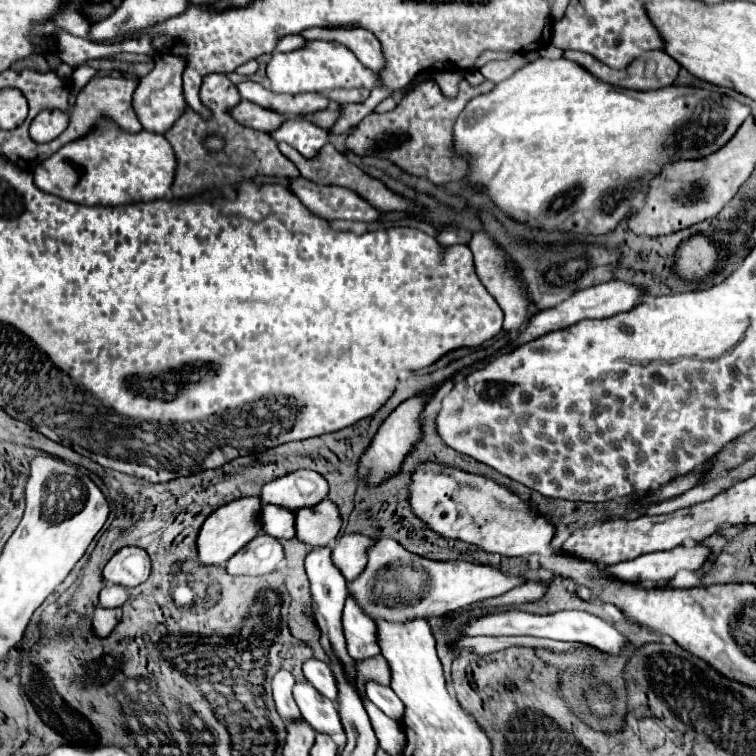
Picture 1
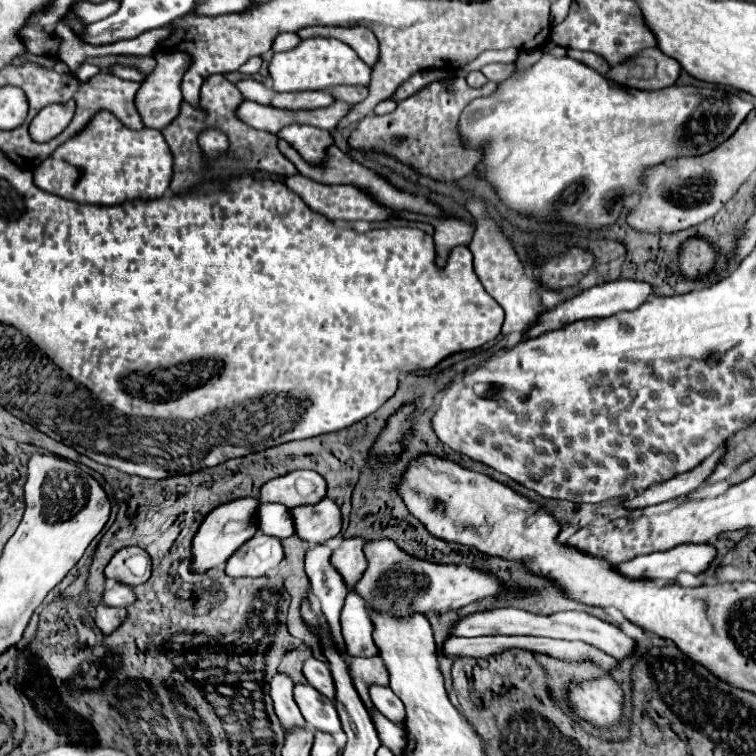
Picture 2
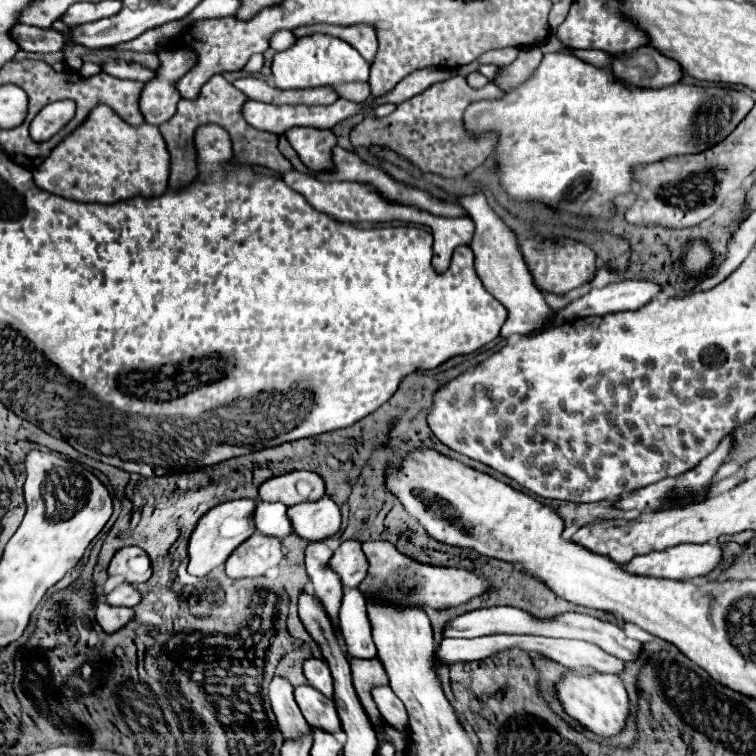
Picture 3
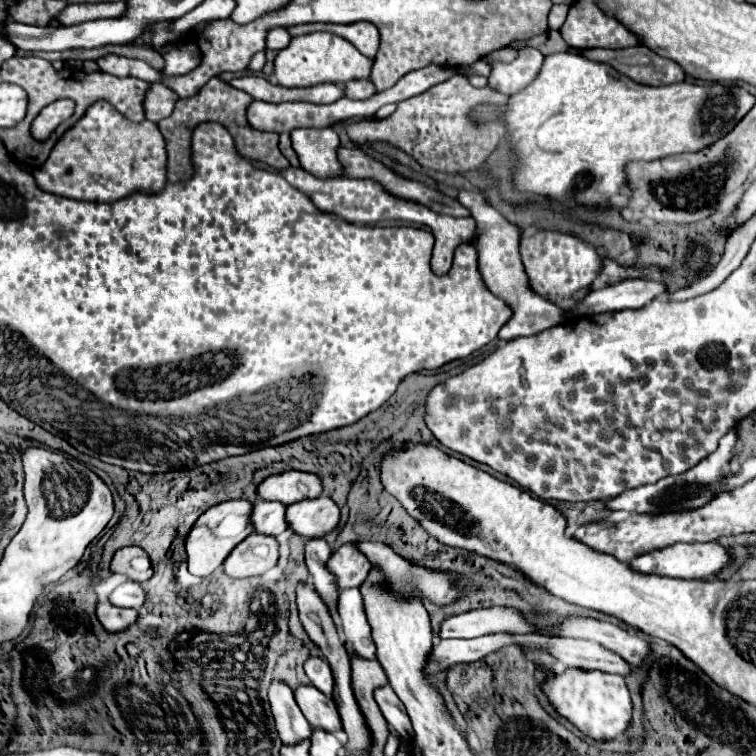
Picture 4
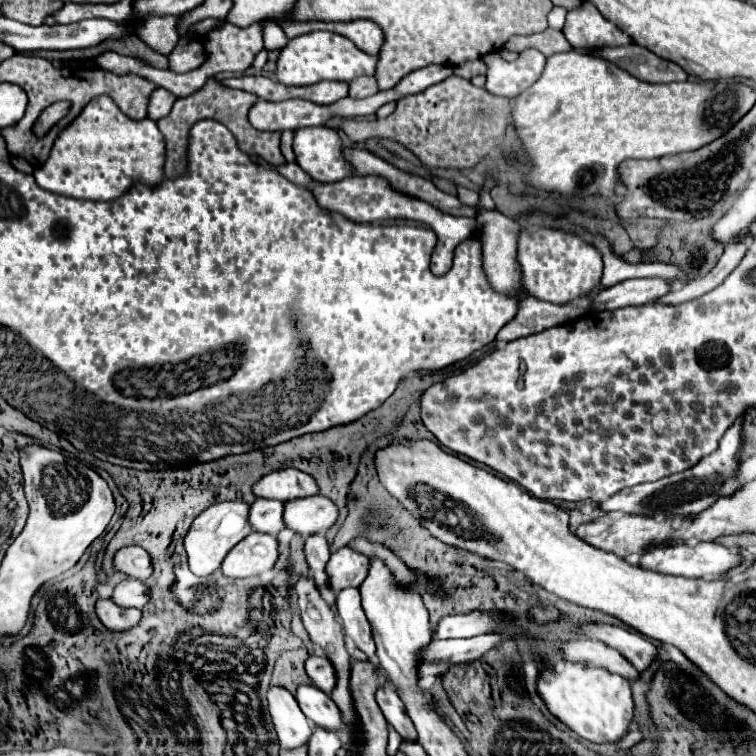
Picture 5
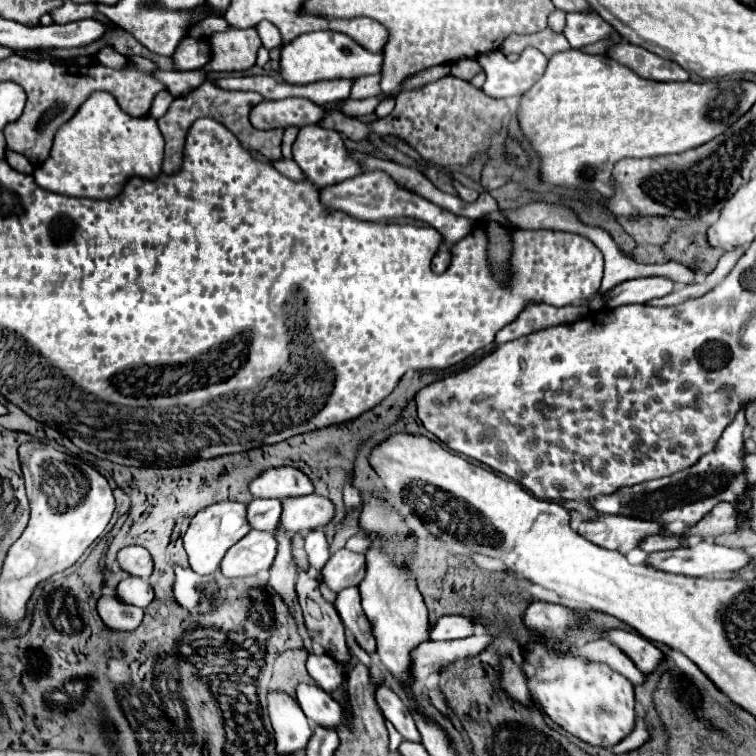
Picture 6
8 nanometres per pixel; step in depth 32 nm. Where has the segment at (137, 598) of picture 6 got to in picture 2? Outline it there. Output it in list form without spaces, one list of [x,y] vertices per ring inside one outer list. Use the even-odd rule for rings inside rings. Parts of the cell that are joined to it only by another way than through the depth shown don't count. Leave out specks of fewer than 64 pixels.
[[[116,584],[112,590],[106,590],[102,594],[102,602],[108,606],[128,606],[136,602],[136,594],[132,592],[132,586]]]

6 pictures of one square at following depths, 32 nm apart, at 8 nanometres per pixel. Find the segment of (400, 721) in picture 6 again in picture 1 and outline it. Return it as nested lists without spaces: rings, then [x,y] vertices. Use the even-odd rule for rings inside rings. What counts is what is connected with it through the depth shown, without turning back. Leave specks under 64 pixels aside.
[[[366,684],[366,694],[370,698],[370,702],[374,702],[388,718],[400,722],[404,716],[404,704],[400,704],[400,698],[392,692],[392,688],[388,686],[380,686],[380,684]]]

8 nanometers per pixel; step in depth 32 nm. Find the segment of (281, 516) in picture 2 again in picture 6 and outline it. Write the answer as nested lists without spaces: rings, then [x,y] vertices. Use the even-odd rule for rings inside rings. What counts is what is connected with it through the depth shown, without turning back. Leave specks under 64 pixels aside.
[[[252,500],[246,506],[246,518],[254,530],[266,530],[266,532],[276,532],[280,526],[280,500]]]

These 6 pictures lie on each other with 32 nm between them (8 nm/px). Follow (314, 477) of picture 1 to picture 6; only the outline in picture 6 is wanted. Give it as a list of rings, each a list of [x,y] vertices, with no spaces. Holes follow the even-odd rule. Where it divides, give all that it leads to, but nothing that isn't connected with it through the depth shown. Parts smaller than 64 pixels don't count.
[[[276,466],[260,472],[248,490],[254,498],[284,498],[284,496],[306,496],[314,492],[312,482],[296,468]]]

